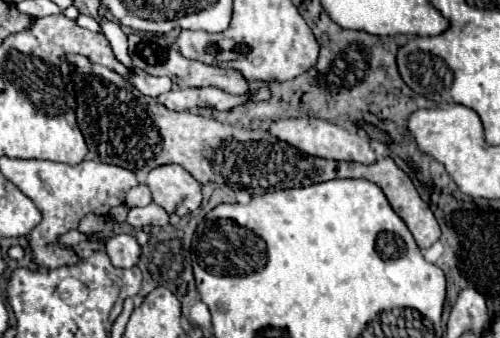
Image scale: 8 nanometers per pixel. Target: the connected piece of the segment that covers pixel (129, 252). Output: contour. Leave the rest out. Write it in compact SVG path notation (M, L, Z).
M113 234L105 242L105 252L109 254L113 266L133 268L141 256L141 246L133 234Z

